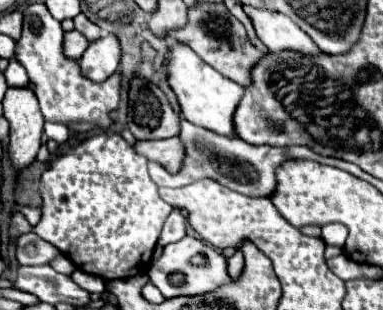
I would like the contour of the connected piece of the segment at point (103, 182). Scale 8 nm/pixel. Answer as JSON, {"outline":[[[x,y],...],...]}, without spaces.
{"outline":[[[97,133],[79,145],[61,151],[43,171],[39,191],[43,217],[33,231],[67,255],[77,269],[97,275],[105,283],[147,273],[161,227],[173,207],[159,197],[157,185],[147,173],[147,159],[135,153],[135,149],[119,133]]]}

